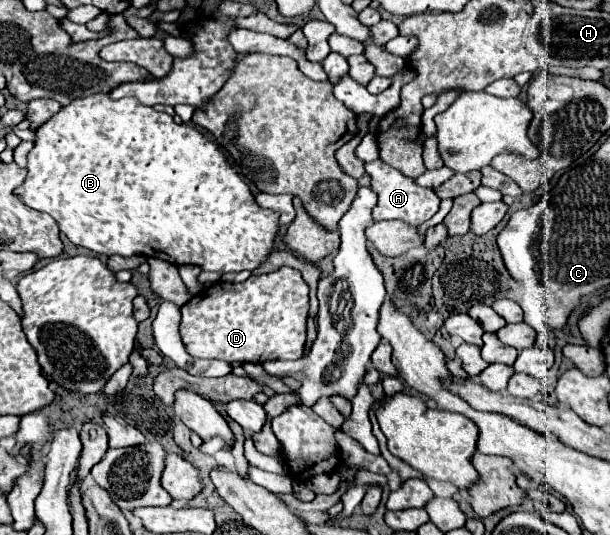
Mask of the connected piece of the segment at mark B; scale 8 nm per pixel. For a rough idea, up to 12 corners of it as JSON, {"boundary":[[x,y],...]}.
{"boundary":[[134,97],[36,129],[22,201],[98,255],[252,271],[278,213]]}

